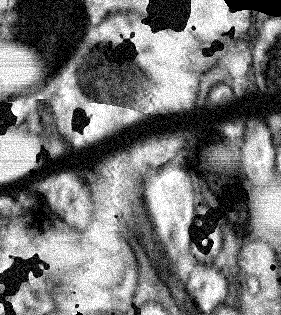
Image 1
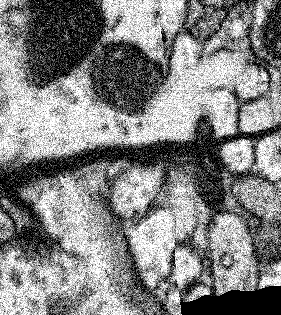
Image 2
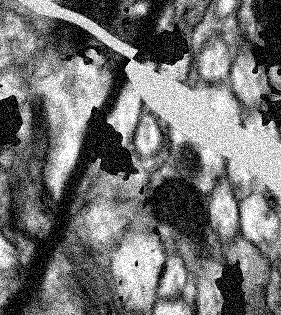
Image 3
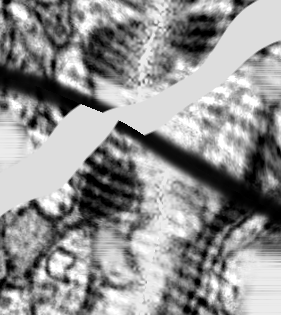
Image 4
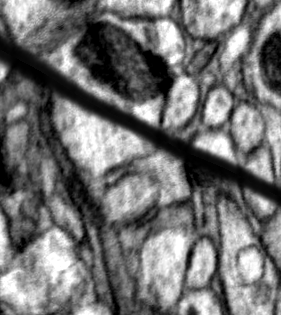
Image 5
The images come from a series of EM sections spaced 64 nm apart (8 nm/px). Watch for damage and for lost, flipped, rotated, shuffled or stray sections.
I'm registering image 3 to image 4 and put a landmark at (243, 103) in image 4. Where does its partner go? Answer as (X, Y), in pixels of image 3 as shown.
(50, 77)

